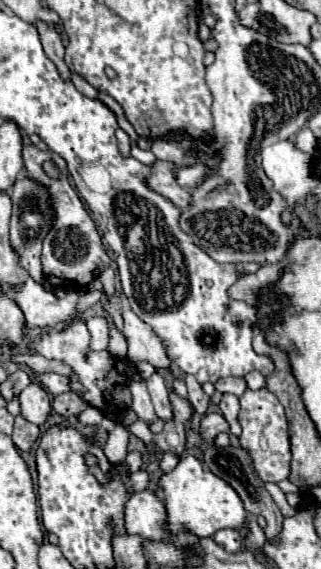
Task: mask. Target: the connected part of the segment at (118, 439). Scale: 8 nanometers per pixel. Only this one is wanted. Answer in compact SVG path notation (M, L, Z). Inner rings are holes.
M116 424L114 430L108 432L108 442L104 446L104 454L112 464L118 464L120 458L126 458L128 448L128 430L122 424Z

